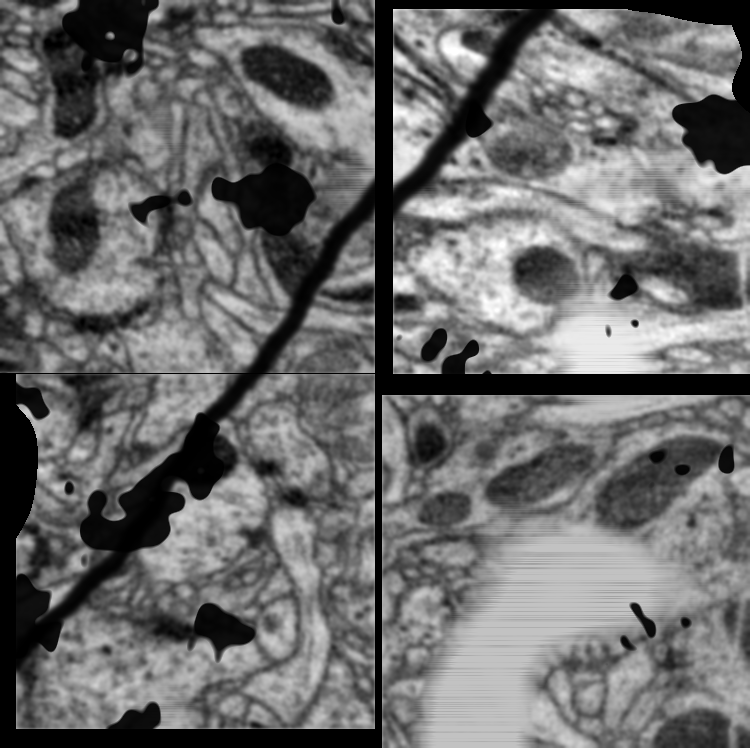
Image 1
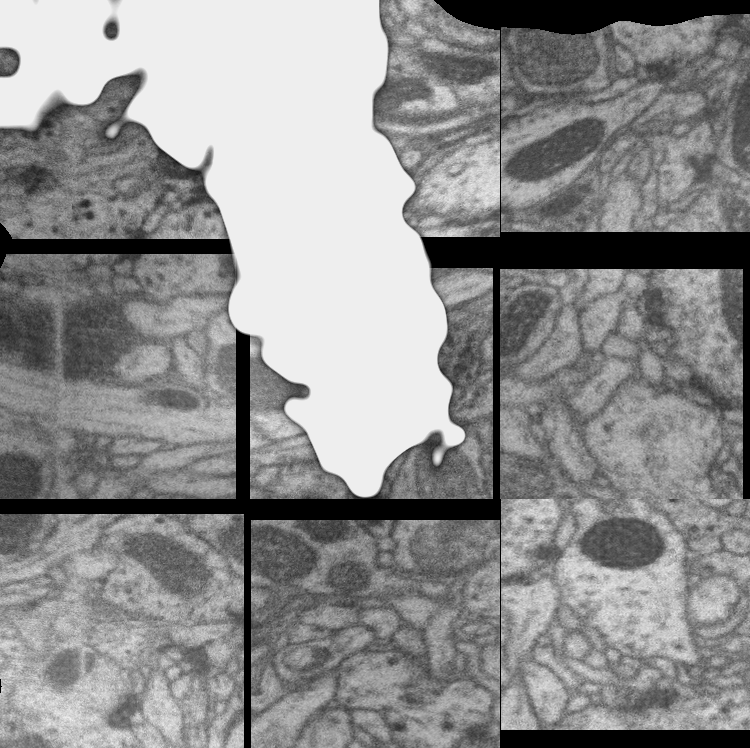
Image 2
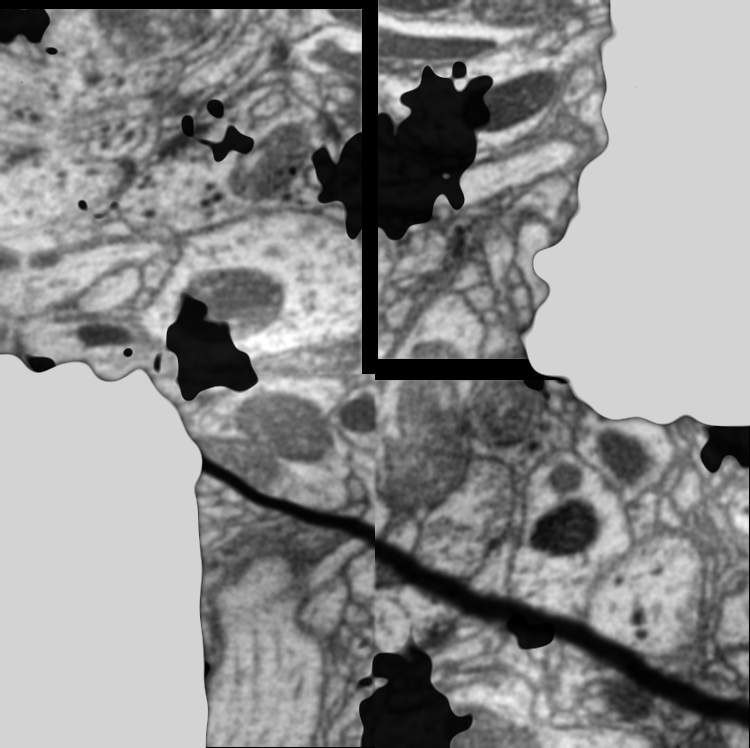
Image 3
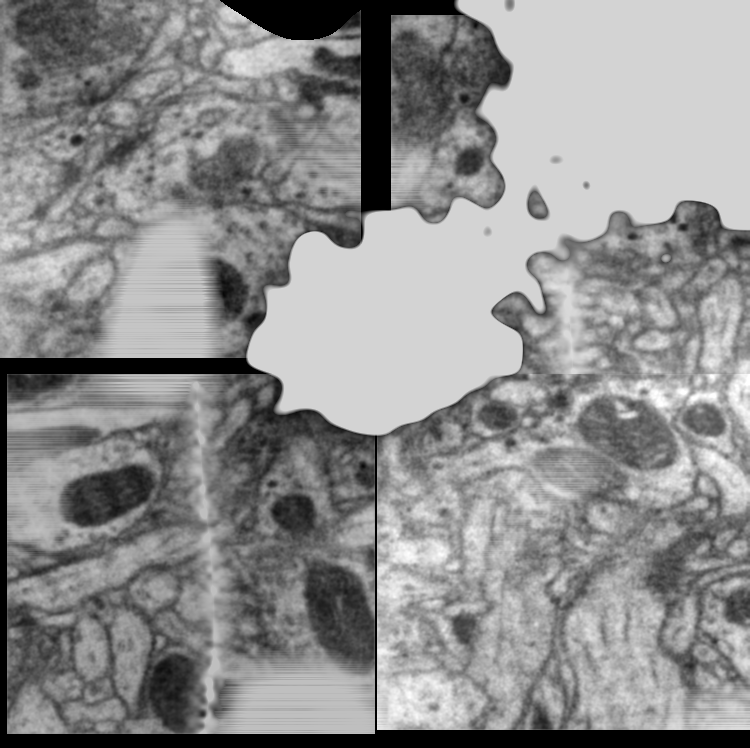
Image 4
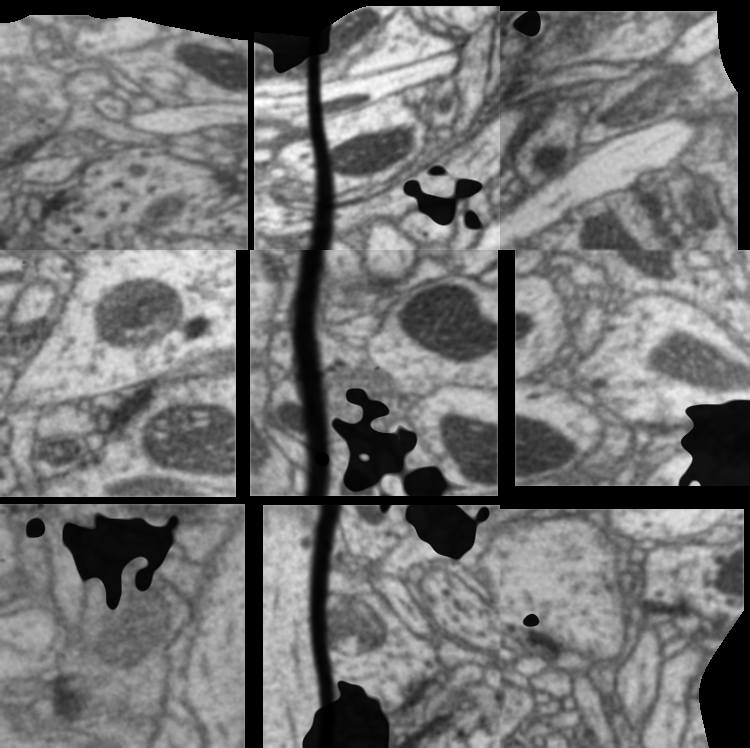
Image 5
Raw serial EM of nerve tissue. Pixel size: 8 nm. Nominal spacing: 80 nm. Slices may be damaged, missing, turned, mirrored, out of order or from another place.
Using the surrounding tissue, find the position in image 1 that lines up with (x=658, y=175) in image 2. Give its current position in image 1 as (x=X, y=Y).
(x=173, y=128)

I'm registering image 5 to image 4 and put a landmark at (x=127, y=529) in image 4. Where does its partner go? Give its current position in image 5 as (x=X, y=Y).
(x=397, y=178)

